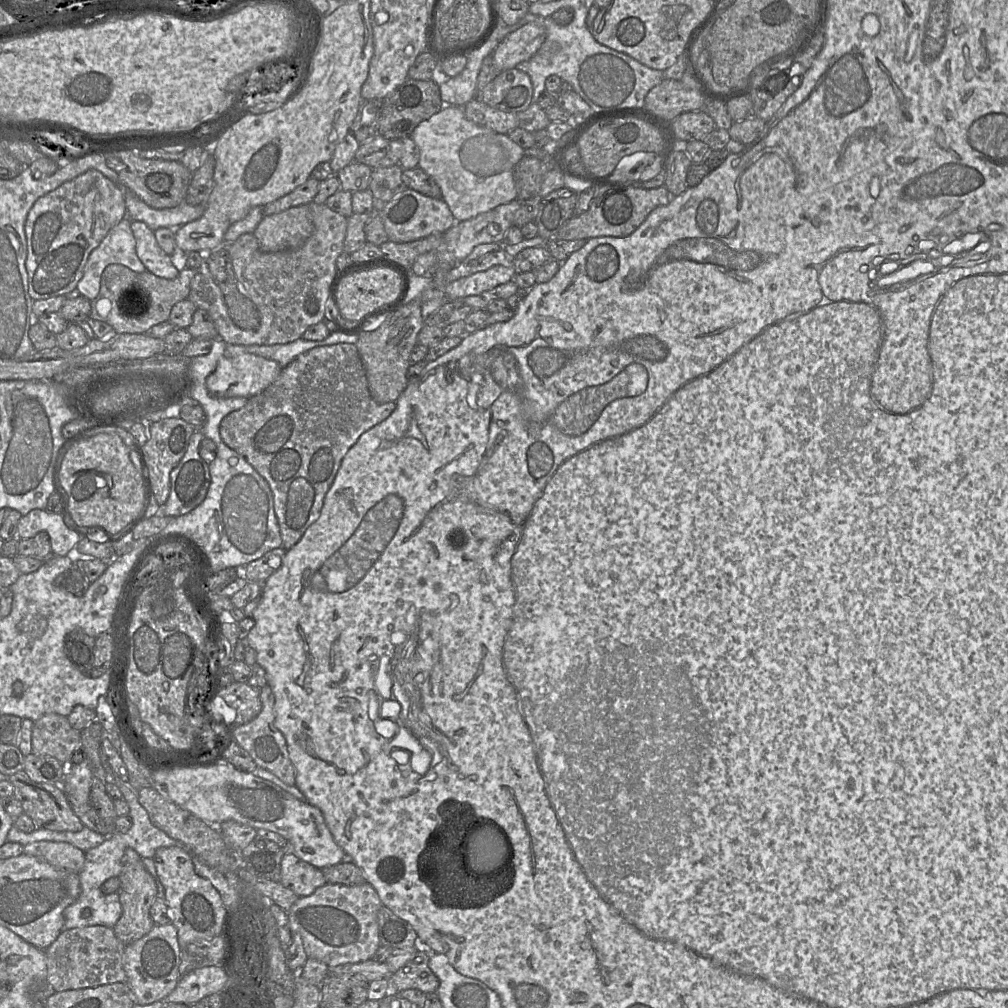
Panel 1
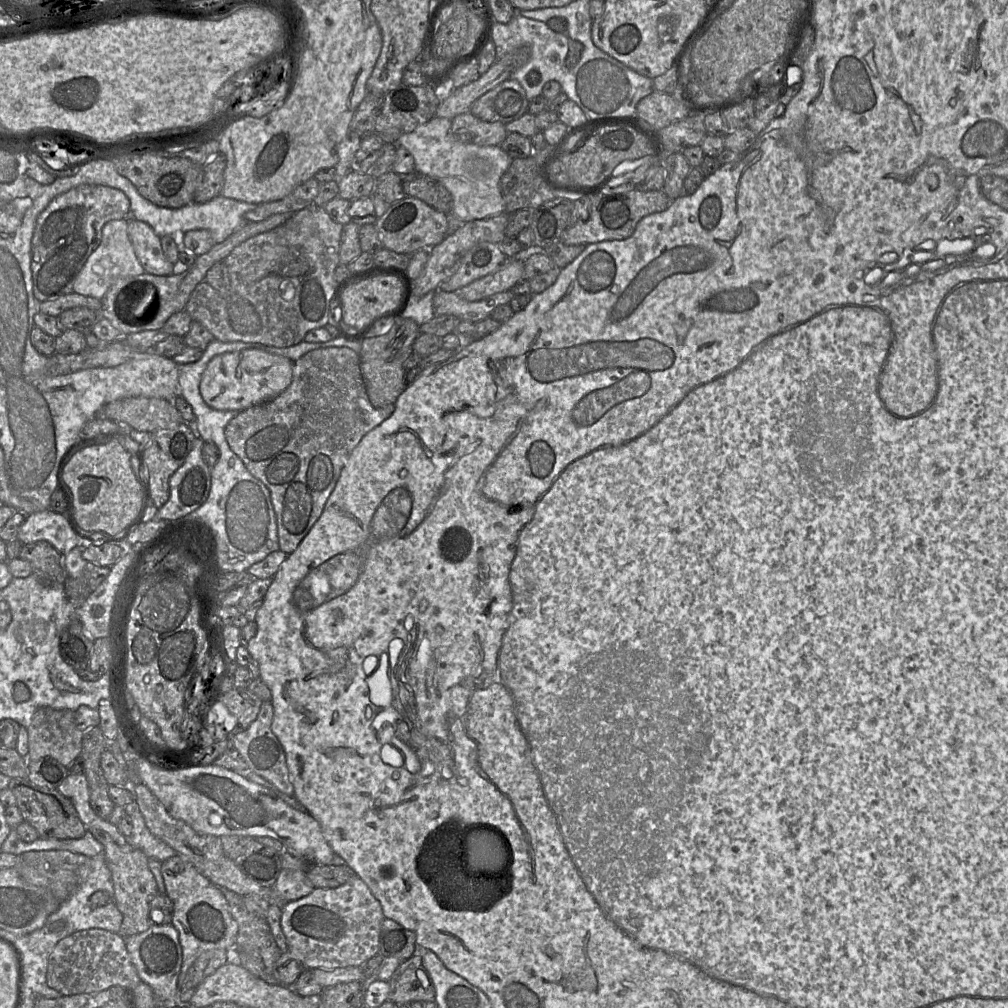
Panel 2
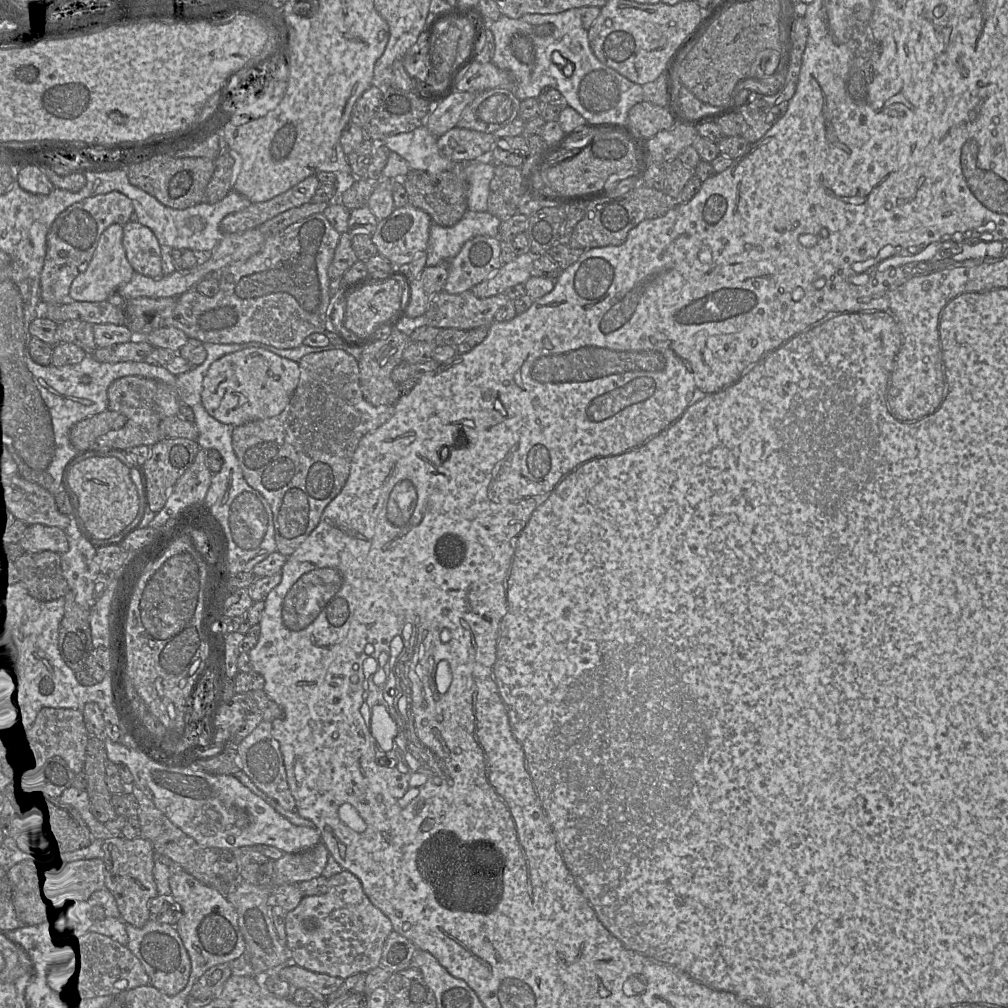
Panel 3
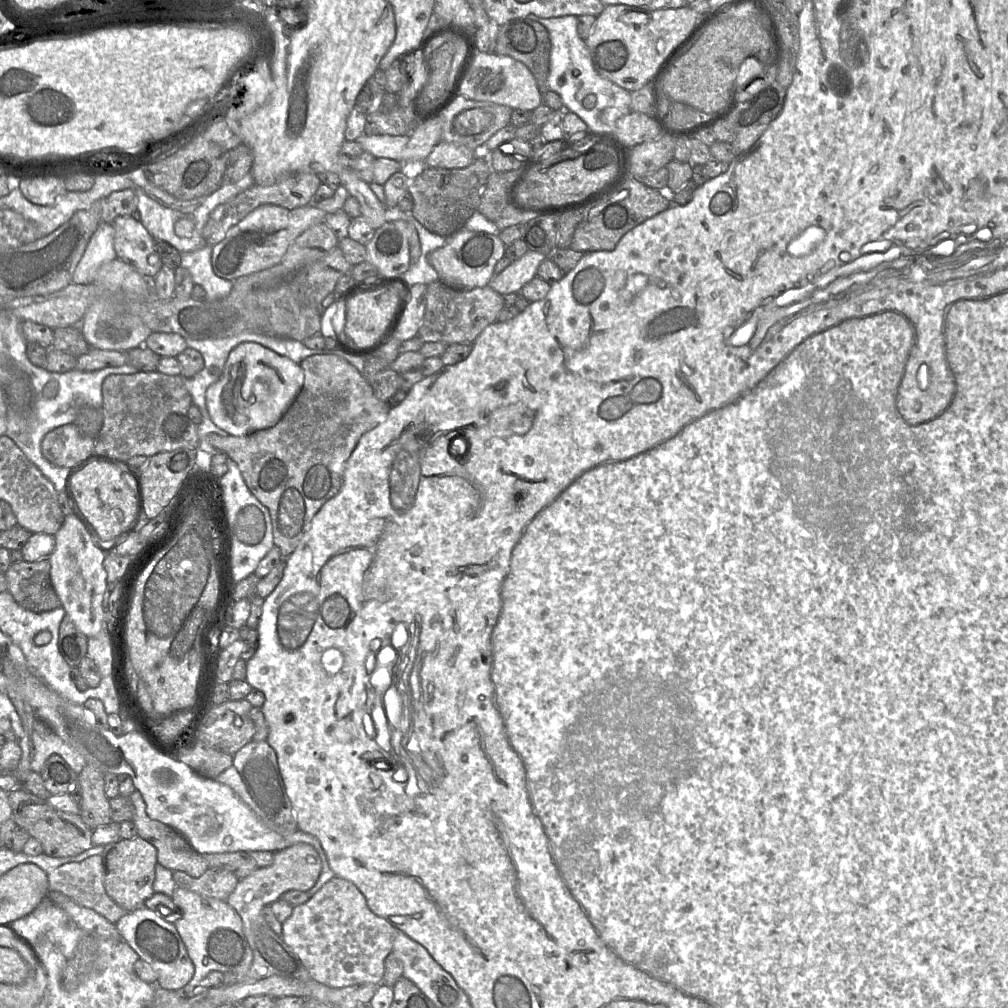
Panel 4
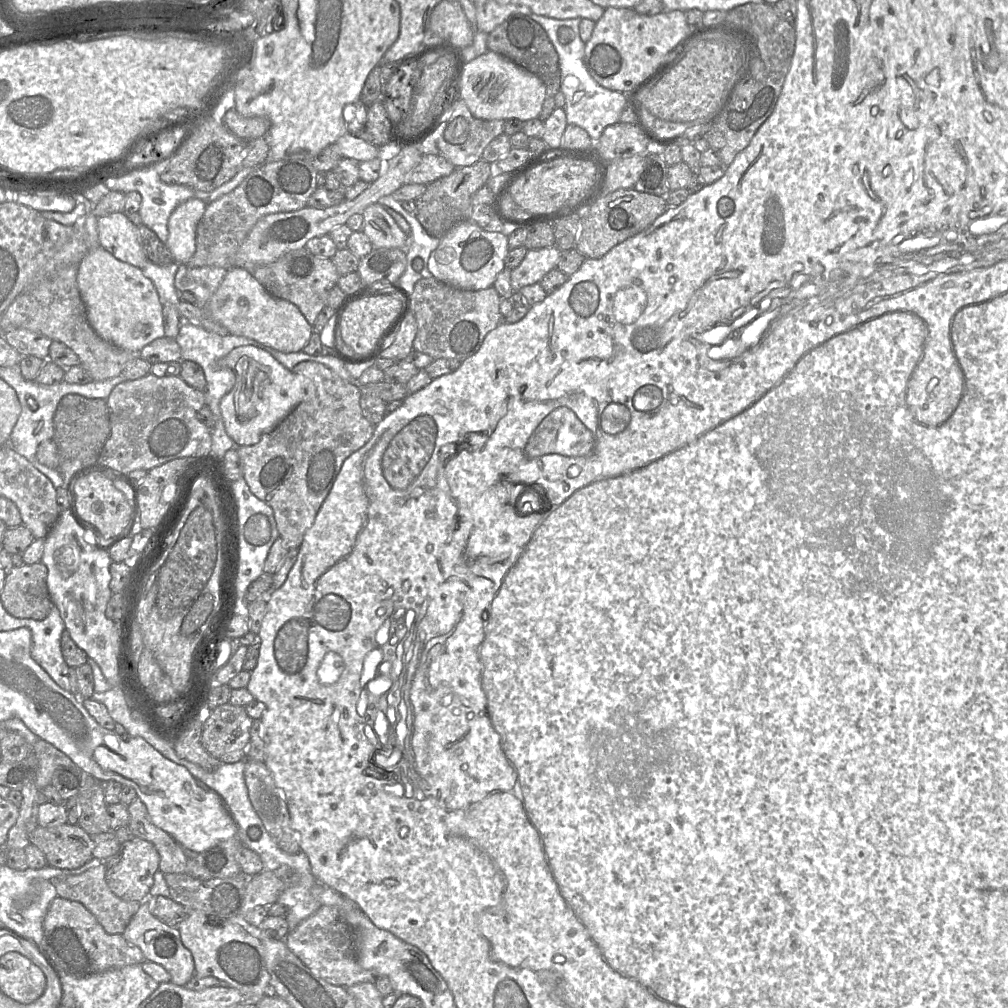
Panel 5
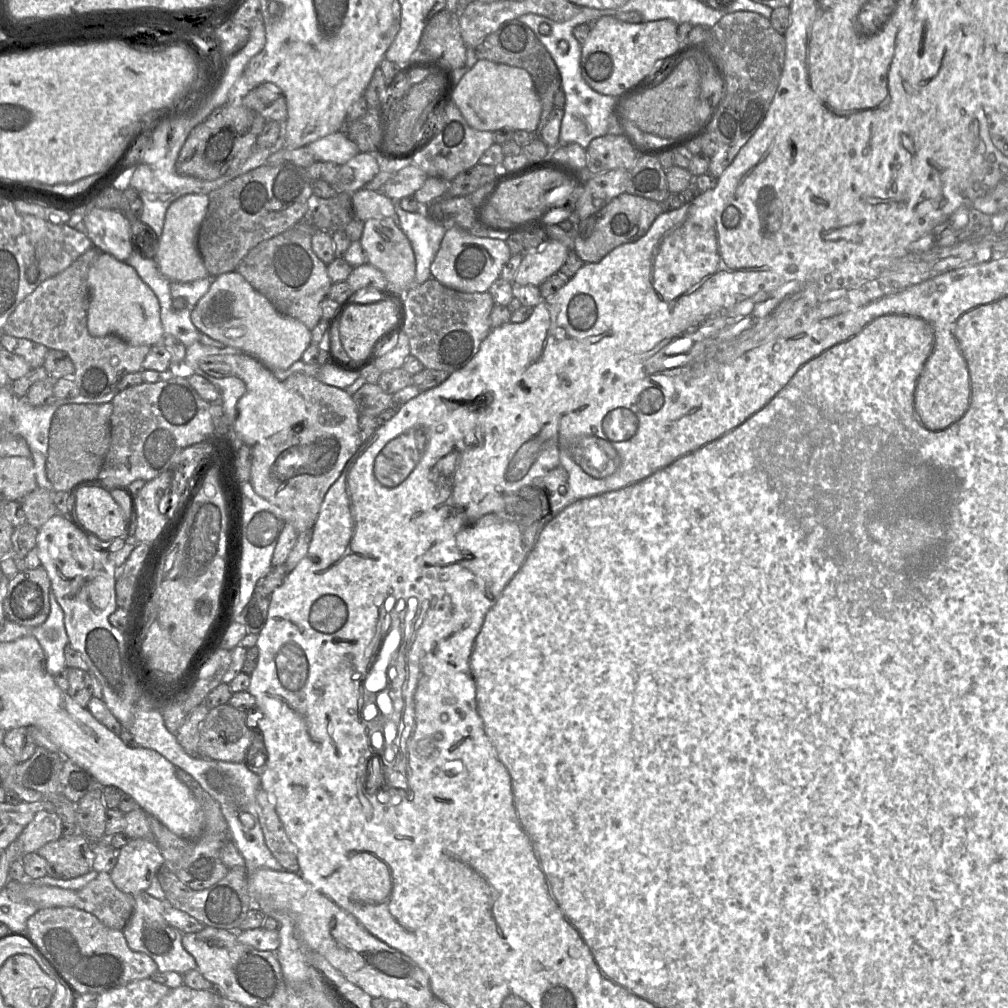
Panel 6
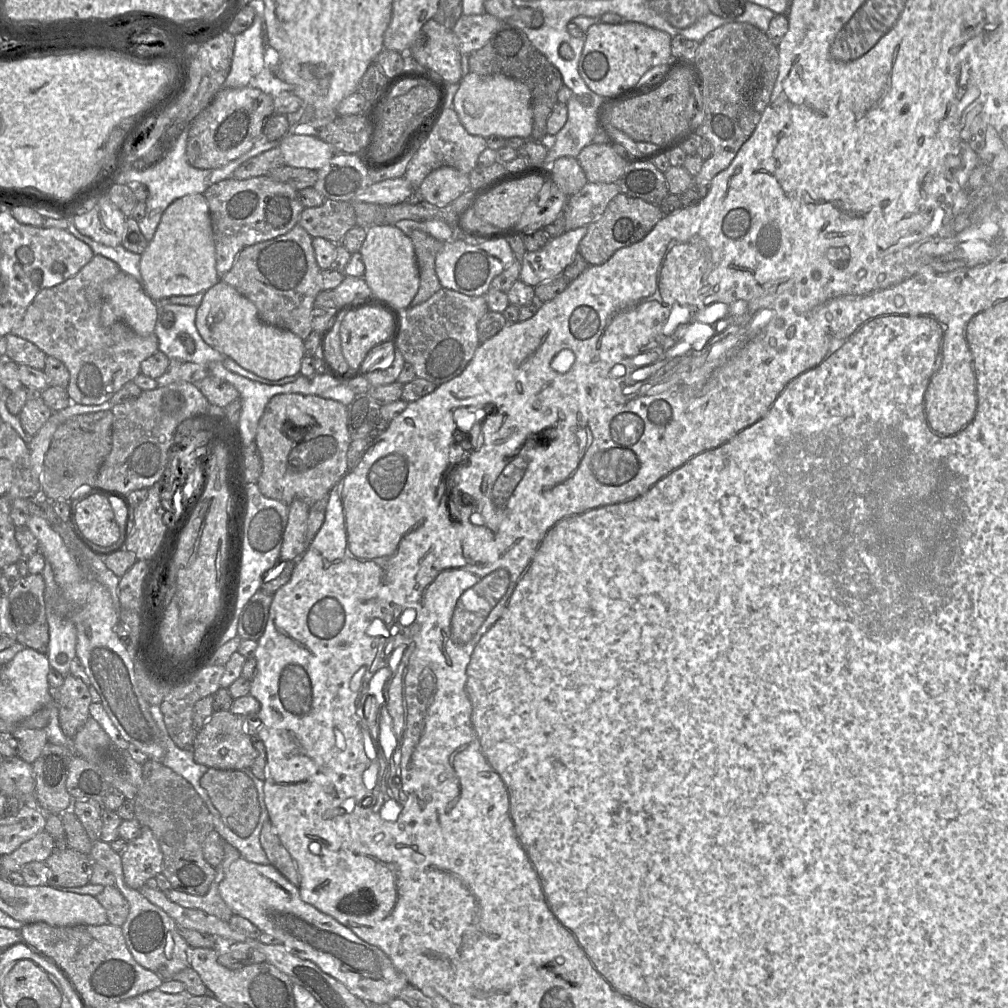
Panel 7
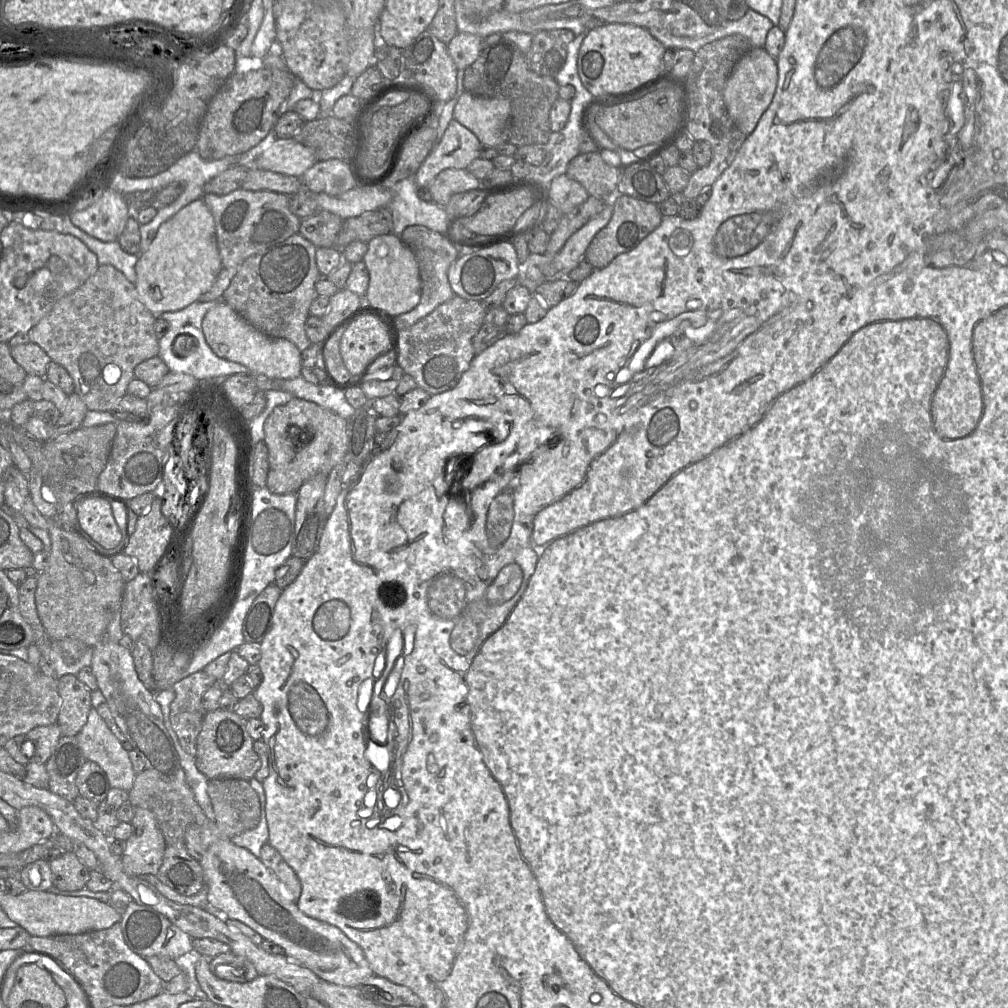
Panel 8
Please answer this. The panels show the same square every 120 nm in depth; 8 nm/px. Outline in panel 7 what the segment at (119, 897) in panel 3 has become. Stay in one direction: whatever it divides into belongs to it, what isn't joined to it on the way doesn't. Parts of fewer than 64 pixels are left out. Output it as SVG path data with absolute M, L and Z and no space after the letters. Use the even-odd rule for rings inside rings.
M142 827L139 836L128 841L120 855L125 882L134 889L140 889L148 879L162 872L163 853L147 827Z

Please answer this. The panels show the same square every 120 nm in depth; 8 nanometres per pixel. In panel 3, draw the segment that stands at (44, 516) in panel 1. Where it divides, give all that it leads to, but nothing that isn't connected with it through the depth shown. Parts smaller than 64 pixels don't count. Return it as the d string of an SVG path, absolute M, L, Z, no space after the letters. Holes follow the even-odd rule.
M43 524L28 526L19 545L24 554L52 551L62 555L69 550L65 530Z

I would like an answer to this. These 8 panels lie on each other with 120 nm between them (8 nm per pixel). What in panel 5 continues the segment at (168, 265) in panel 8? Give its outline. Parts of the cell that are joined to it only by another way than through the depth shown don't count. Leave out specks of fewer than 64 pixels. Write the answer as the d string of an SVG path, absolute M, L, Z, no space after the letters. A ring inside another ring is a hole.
M192 198L178 205L171 213L166 246L174 262L187 264L193 257L196 249L196 228L205 209L206 204L202 200Z

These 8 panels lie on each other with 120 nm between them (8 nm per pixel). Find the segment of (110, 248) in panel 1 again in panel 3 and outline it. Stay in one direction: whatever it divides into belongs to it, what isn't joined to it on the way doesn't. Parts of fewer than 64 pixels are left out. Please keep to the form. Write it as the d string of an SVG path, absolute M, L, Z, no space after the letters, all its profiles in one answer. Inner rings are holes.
M111 224L100 235L98 244L88 266L72 281L69 299L73 301L104 301L113 299L121 286L129 282L134 274L122 243L123 226Z

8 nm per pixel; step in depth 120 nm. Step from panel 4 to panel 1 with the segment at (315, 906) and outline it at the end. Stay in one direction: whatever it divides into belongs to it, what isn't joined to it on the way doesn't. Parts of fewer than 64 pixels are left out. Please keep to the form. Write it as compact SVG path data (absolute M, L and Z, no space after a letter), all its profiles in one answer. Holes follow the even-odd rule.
M367 882L360 885L328 884L319 887L311 895L299 897L288 914L292 933L300 934L308 958L319 960L329 967L353 964L371 959L380 946L377 913L382 902L376 890Z

